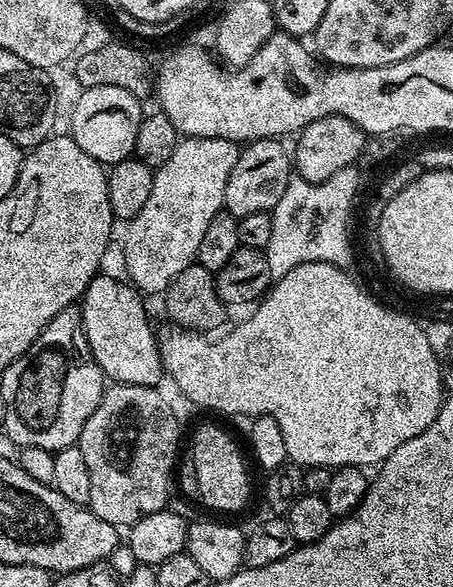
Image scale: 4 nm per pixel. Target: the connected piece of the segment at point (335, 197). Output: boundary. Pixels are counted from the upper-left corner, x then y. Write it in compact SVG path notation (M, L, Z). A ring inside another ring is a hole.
M356 167L340 169L329 184L309 182L298 174L290 175L282 199L271 211L271 239L264 250L273 281L277 281L301 263L349 262L353 240L349 232L355 221L347 216L347 205L355 202L360 171Z

